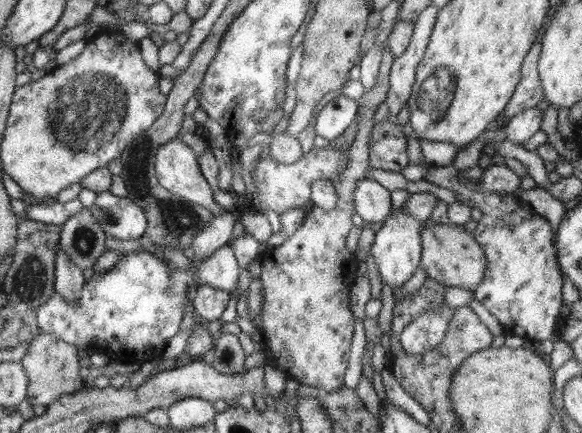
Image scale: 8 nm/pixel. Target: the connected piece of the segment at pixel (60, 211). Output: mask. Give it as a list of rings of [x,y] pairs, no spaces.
[[[70,198],[70,202],[60,204],[57,200],[50,203],[42,203],[30,205],[26,208],[28,219],[45,224],[54,224],[62,226],[70,216],[78,214],[84,206],[82,202],[76,198]]]

